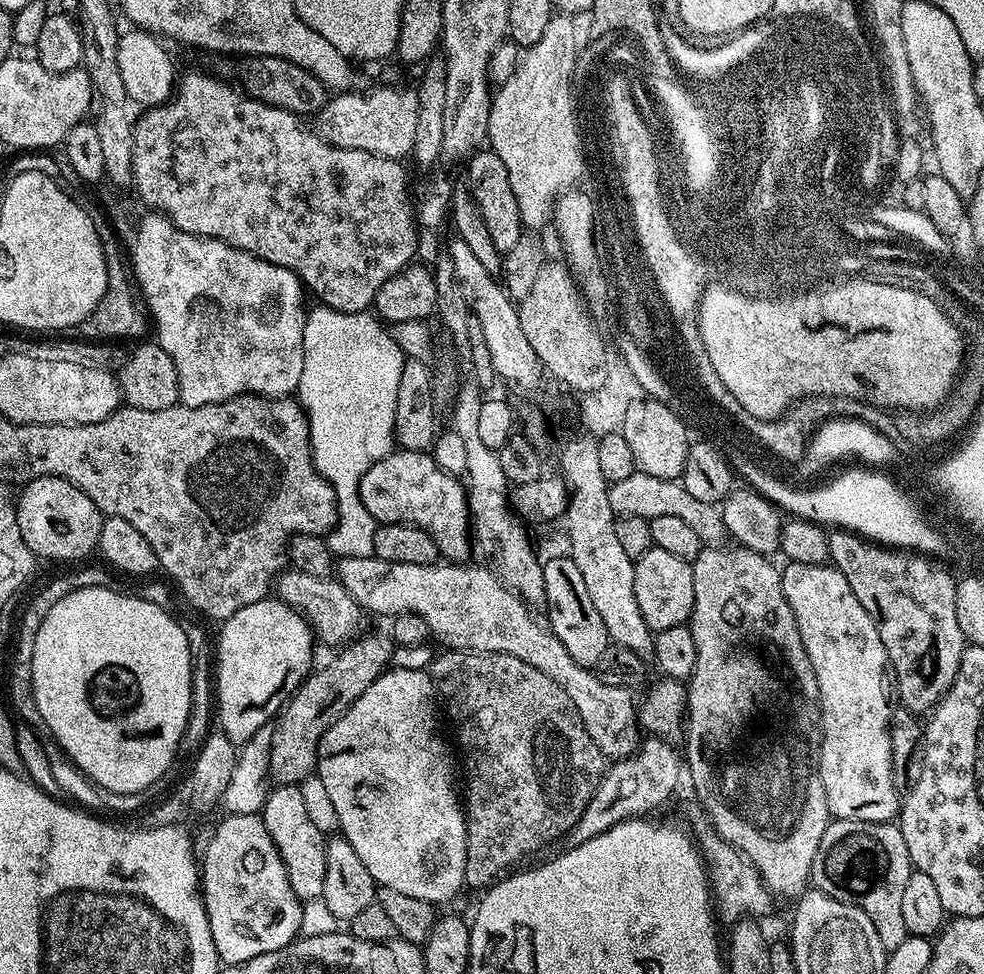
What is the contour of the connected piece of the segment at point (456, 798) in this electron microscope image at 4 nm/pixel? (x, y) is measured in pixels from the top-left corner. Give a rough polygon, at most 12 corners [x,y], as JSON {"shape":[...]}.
{"shape":[[389,667],[316,771],[377,885],[465,887],[457,761],[425,669]]}

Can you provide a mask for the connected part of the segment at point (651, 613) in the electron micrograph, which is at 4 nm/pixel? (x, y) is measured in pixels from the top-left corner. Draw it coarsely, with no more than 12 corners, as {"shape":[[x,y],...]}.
{"shape":[[655,546],[634,560],[634,596],[653,633],[688,624],[691,563]]}

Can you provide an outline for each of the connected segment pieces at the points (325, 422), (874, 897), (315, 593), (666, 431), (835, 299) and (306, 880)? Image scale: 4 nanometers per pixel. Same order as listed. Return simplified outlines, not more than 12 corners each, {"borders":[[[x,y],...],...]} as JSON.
{"borders":[[[375,315],[304,318],[298,403],[336,498],[393,451],[406,357]],[[833,819],[811,883],[891,954],[913,871],[895,823]],[[285,570],[279,599],[308,621],[319,643],[343,646],[361,606],[339,579]],[[635,398],[624,433],[638,472],[680,480],[689,425],[661,400]],[[708,286],[704,344],[759,410],[851,390],[949,399],[966,340],[890,286],[744,300]],[[295,784],[273,787],[262,819],[300,901],[326,882],[325,833]]]}

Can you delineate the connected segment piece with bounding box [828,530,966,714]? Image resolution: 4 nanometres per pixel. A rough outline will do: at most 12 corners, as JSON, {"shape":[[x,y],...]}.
{"shape":[[828,532],[876,617],[899,703],[931,713],[966,647],[954,576],[927,556]]}

